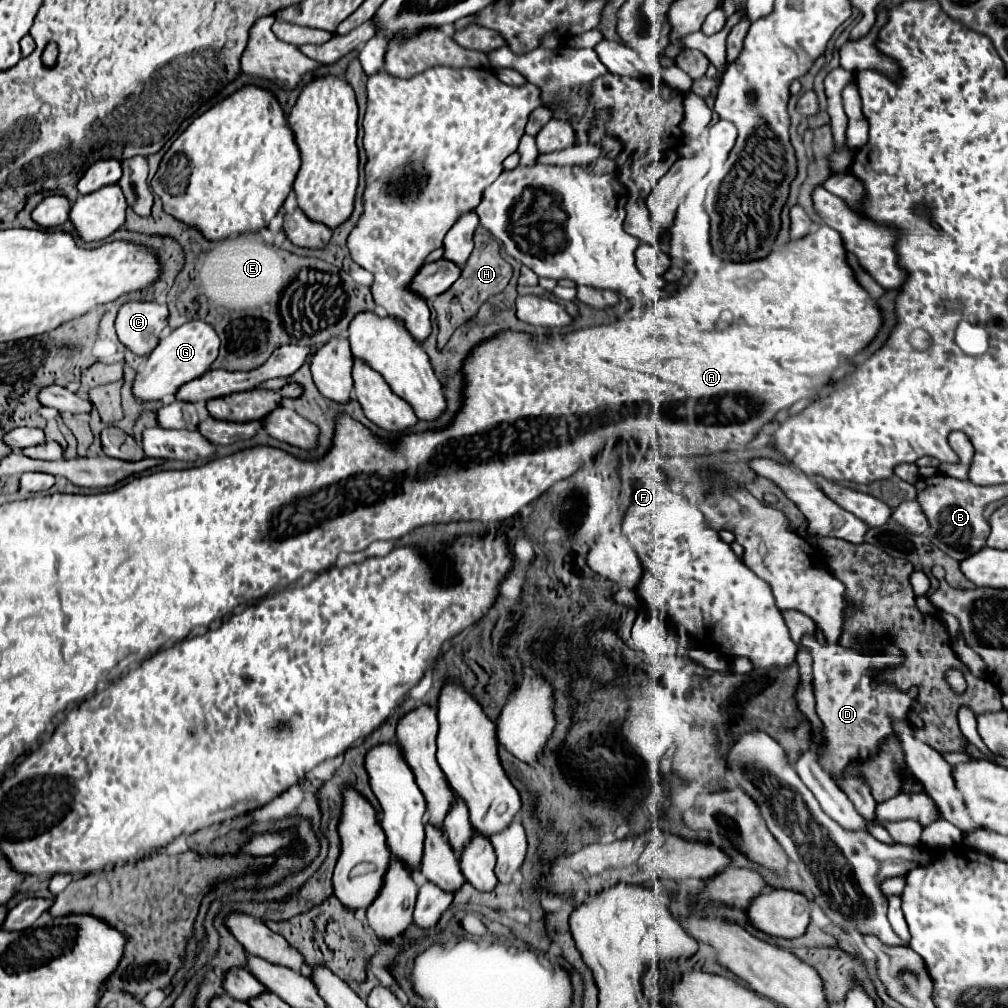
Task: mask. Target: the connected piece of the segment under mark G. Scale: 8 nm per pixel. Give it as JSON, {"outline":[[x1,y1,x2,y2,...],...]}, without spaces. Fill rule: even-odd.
{"outline":[[190,321,174,329,156,345,156,349,146,357,144,369,138,371,138,375,134,377,132,381,134,399,140,403,148,403,176,395,184,383,202,377,210,369,210,365,218,357,218,347,220,347,218,335,204,321]]}

